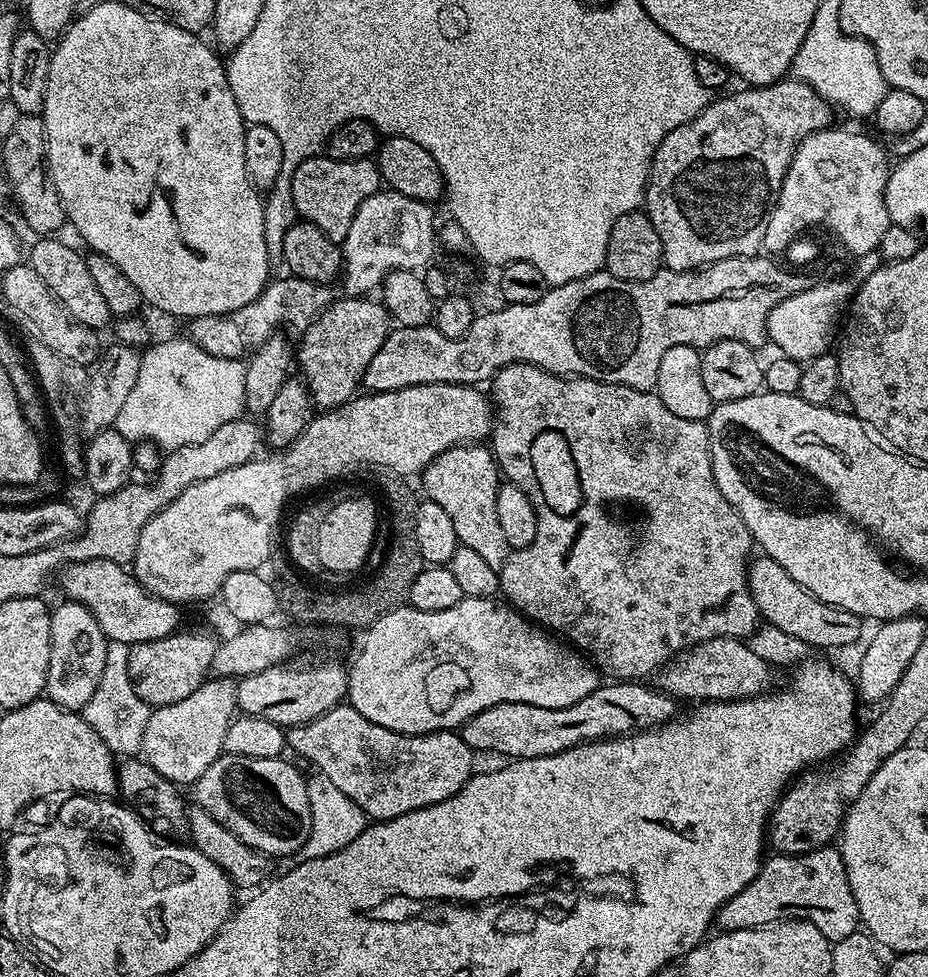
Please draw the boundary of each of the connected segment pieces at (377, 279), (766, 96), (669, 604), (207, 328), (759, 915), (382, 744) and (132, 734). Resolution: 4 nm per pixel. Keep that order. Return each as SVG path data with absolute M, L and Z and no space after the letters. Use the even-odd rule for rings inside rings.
M391 190L375 192L362 206L358 206L358 214L350 222L350 234L346 234L342 245L342 281L349 297L360 298L371 288L379 289L384 279L392 273L393 268L423 270L433 263L432 255L438 251L438 221L432 213L433 205L426 200L406 198L406 194L398 194Z
M795 78L743 90L729 91L724 94L729 96L721 100L713 99L690 122L670 130L654 154L643 207L654 222L654 230L658 230L658 238L662 238L663 267L669 272L690 272L726 258L757 255L764 248L768 213L780 194L792 155L807 136L825 131L828 119L834 115L827 100Z
M511 364L500 369L492 377L490 387L492 387L490 399L494 405L494 423L490 433L490 447L493 456L496 458L496 463L506 462L506 436L508 434L522 436L520 440L526 438L524 442L532 442L532 436L538 436L538 446L532 450L532 458L536 458L534 462L538 466L538 478L540 478L540 484L544 488L544 496L550 502L550 506L554 506L554 508L542 508L542 522L536 522L534 542L530 542L530 546L525 548L509 551L506 562L498 569L500 573L500 592L503 599L511 607L515 608L521 616L543 626L545 629L551 630L553 633L559 634L569 645L575 646L583 655L587 656L605 677L615 678L620 682L643 681L645 678L651 677L669 660L686 651L687 648L692 648L694 645L707 640L722 638L723 636L748 638L748 635L756 628L756 620L758 624L761 619L760 611L756 608L756 603L750 594L750 586L748 585L748 566L750 557L754 552L754 541L746 522L742 522L742 518L734 510L734 506L730 506L730 502L726 502L722 490L718 490L718 482L714 482L710 438L708 437L708 426L705 421L678 418L678 414L673 414L668 407L662 406L662 402L656 396L655 391L652 390L643 392L642 390L634 390L630 386L607 384L601 380L593 380L582 376L571 378L555 376L554 373L542 370L533 364ZM552 432L562 432L564 436L576 438L576 440L572 440L570 450L580 450L580 462L588 464L588 466L598 466L598 468L592 468L592 470L604 474L602 476L604 486L600 482L592 484L592 486L596 486L596 490L600 490L598 494L596 494L596 490L592 490L592 502L590 502L592 508L586 508L586 504L584 504L584 508L578 506L580 504L580 490L588 490L588 486L578 486L575 490L566 490L564 482L558 482L558 478L554 480L554 478L544 478L542 476L542 474L552 474L552 472L546 472L548 468L544 468L544 472L542 472L542 462L550 464L550 462L556 462L556 460L560 462L562 460L562 458L556 458L556 448L558 448L556 444L560 444L560 448L564 444L562 436L554 438ZM588 452L596 454L596 456L592 456L594 460L586 462L584 454L588 454ZM594 500L600 500L600 502L604 500L604 510L606 510L604 518L598 516L598 512L596 512L598 502L594 502Z
M285 275L285 280L273 279L268 282L260 297L246 306L224 316L197 316L191 321L187 335L202 350L214 354L218 358L241 359L245 355L244 348L255 350L260 344L271 338L277 331L276 324L285 324L293 328L296 334L302 334L312 321L332 303L334 293L331 287L311 282L302 282L300 277Z
M825 846L813 852L769 855L760 865L754 882L738 890L738 894L716 912L714 924L720 932L733 932L765 928L768 924L779 924L781 920L810 922L822 930L829 942L847 938L861 927L858 902L854 902L839 847Z
M341 702L326 714L314 718L305 724L297 724L287 729L286 744L304 760L313 764L323 776L330 778L346 798L350 798L364 812L369 821L393 820L402 814L410 814L410 810L422 810L426 806L434 806L462 790L468 779L474 775L472 759L474 753L470 746L460 737L459 731L431 732L421 736L398 734L394 730L386 730L386 726L378 726L370 722L370 718L362 718L352 705Z
M109 641L101 681L90 702L82 709L84 721L106 742L113 755L122 758L132 758L141 753L142 736L151 712L150 706L142 702L130 682L129 650L129 645Z

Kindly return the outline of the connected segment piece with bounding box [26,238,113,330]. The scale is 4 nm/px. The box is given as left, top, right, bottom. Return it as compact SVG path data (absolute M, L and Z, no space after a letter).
M36 238L32 249L29 252L27 249L27 263L31 264L34 271L37 272L38 278L42 278L42 282L46 282L46 286L50 286L56 301L79 324L93 330L101 330L100 328L106 326L108 328L113 319L112 311L110 306L106 306L106 298L102 298L102 294L98 291L98 285L94 283L92 275L90 275L90 269L86 266L82 252L56 239L60 238Z

